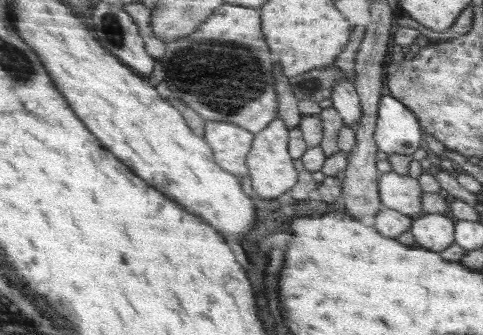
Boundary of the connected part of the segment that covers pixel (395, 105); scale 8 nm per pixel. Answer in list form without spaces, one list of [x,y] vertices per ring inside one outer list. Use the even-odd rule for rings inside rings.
[[[382,95],[378,103],[373,140],[387,154],[412,155],[421,147],[423,133],[417,118],[395,96]]]

